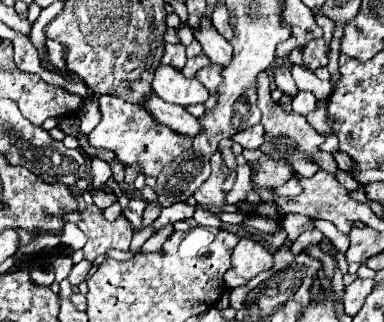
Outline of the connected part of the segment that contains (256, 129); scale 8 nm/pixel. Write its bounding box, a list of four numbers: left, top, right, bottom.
[233,126,263,148]

